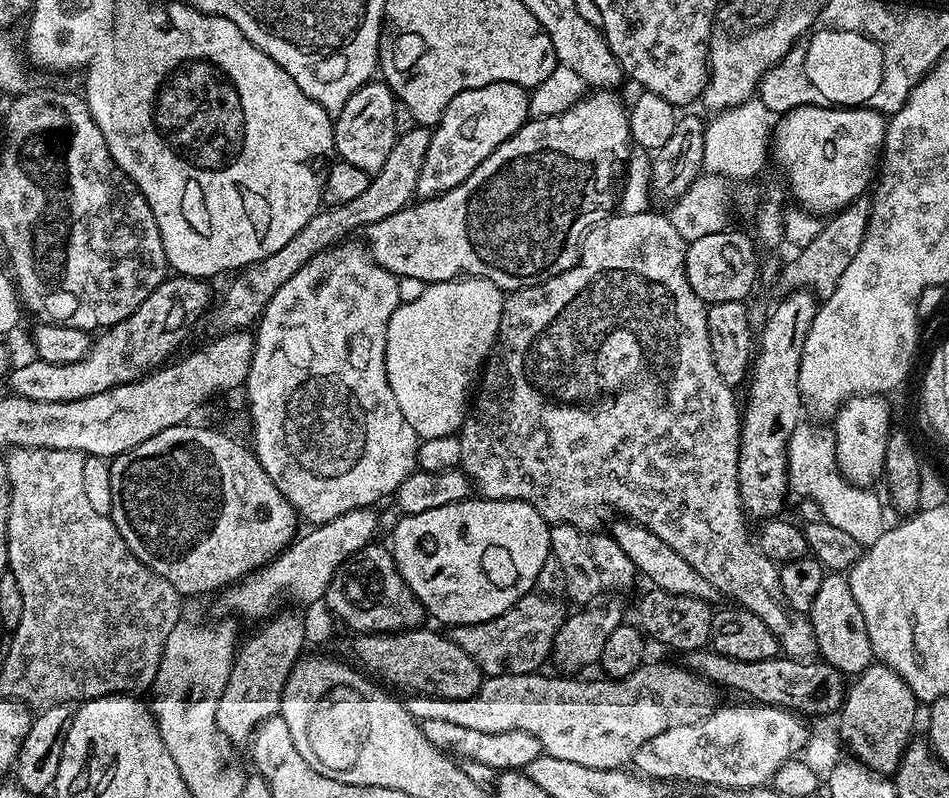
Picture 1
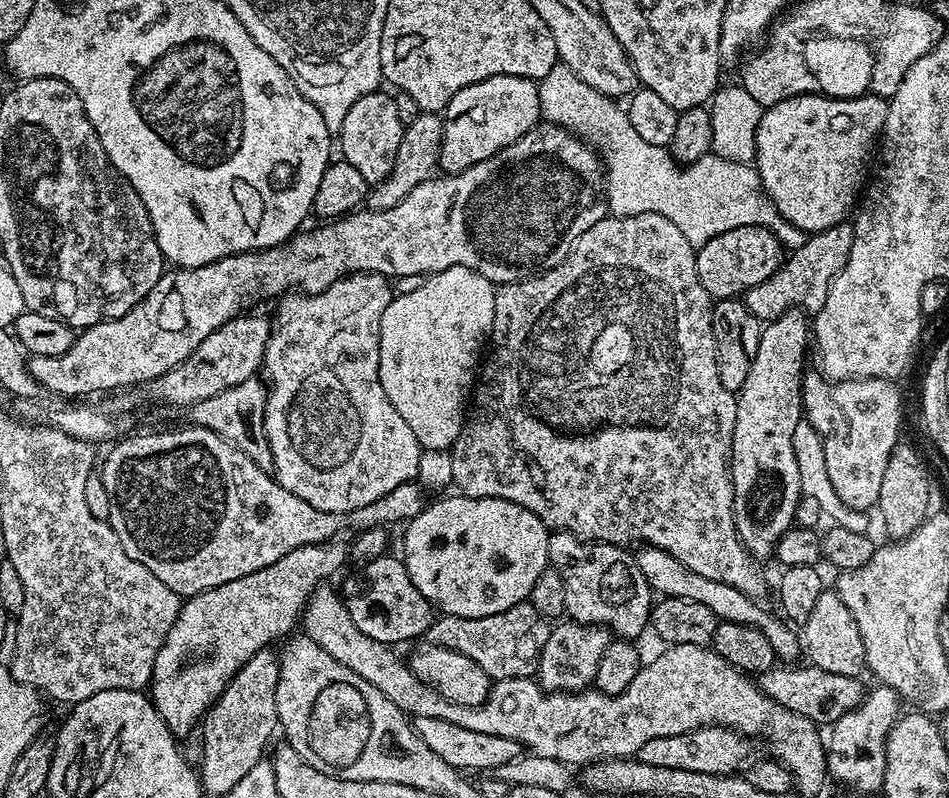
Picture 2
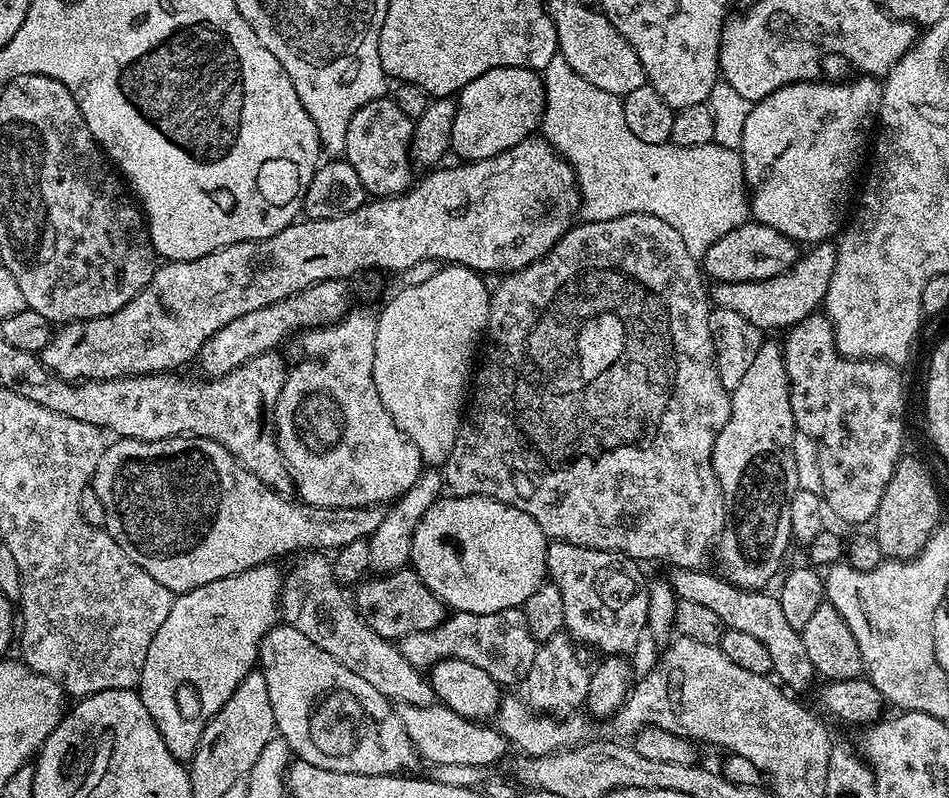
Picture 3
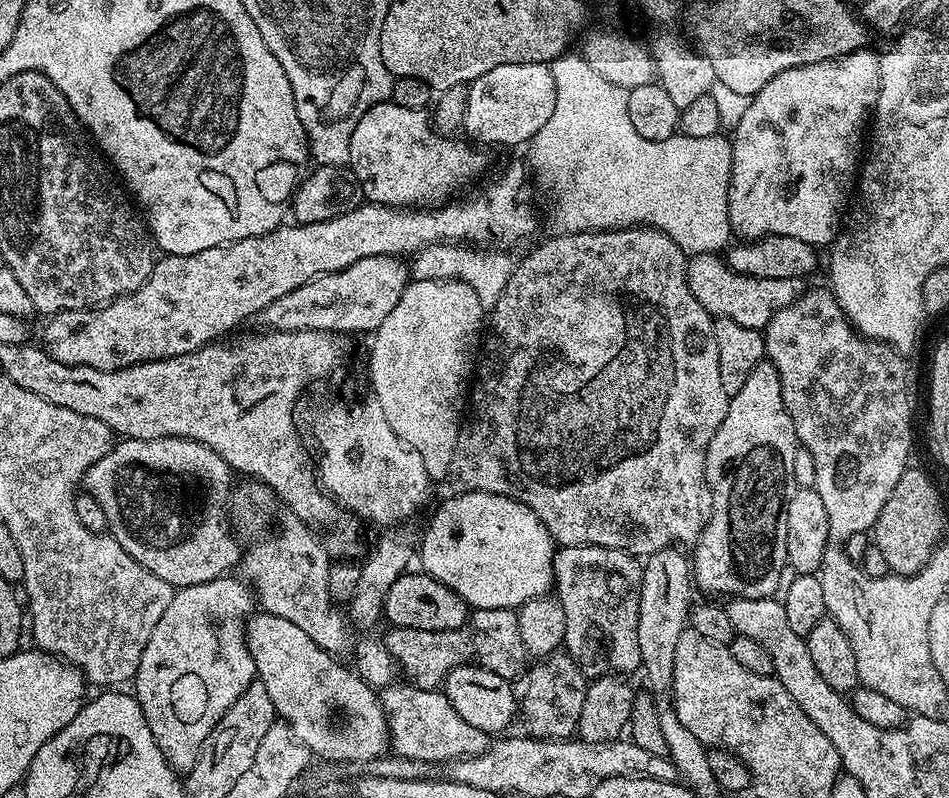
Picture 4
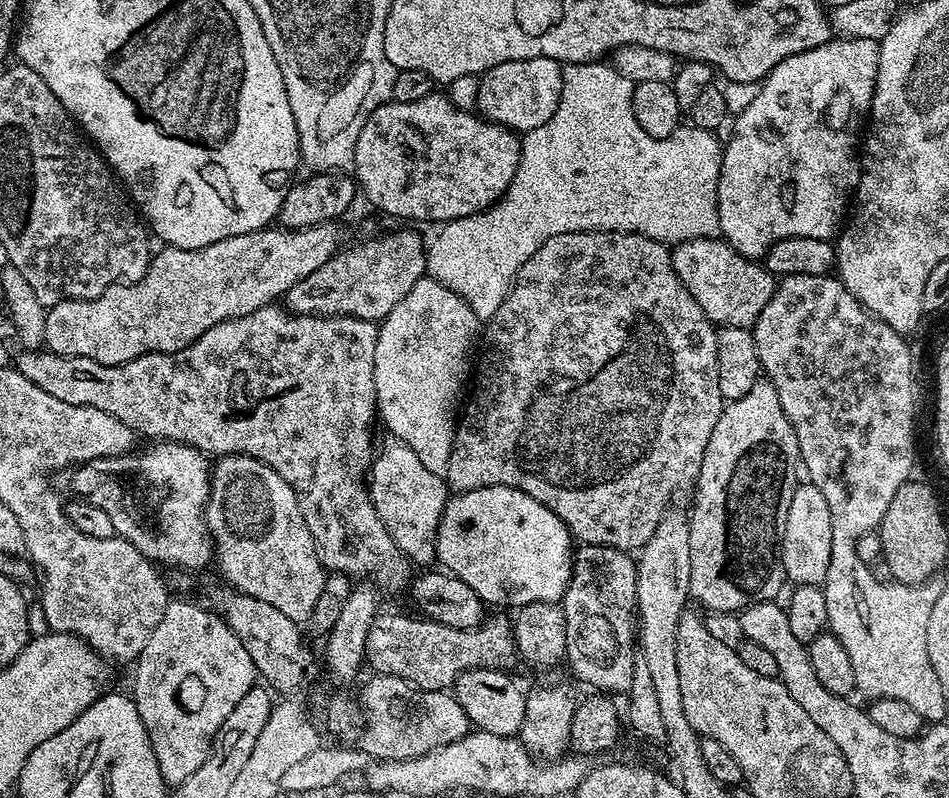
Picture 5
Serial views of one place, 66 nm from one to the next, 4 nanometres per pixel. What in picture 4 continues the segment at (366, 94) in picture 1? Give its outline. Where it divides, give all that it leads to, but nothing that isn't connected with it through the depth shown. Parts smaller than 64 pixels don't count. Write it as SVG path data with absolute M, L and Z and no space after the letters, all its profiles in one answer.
M391 102L375 104L370 106L370 110L366 110L366 114L362 114L362 118L358 118L354 134L350 134L350 158L347 167L352 169L354 178L358 178L367 203L381 204L387 208L432 206L437 202L447 201L456 194L451 192L456 192L459 188L466 187L471 180L478 179L488 164L479 147L473 146L464 138L452 139L456 138L437 131L427 111L406 110L406 106Z

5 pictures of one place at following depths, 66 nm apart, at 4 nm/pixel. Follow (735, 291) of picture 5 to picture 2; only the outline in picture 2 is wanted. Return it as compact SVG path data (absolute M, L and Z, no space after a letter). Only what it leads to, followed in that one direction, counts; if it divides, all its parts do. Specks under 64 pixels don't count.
M848 222L809 235L805 239L808 241L793 256L791 253L779 270L766 278L766 282L743 293L742 299L750 314L757 316L761 322L767 322L793 310L803 310L808 314L820 312L834 278L846 266L846 258L850 258L850 246L855 237L852 224Z

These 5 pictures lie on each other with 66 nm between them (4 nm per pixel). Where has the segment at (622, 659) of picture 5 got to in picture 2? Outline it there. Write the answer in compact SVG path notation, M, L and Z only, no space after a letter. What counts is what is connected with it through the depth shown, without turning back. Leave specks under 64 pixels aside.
M553 531L548 537L548 562L562 578L562 586L564 587L564 612L566 613L567 619L577 620L579 624L598 624L601 628L608 629L613 637L621 640L635 641L637 639L636 636L643 634L644 628L646 632L650 624L654 593L652 587L646 582L646 578L642 578L642 570L638 566L635 555L627 547L619 544L598 544L591 540L580 540L577 536L569 532Z

